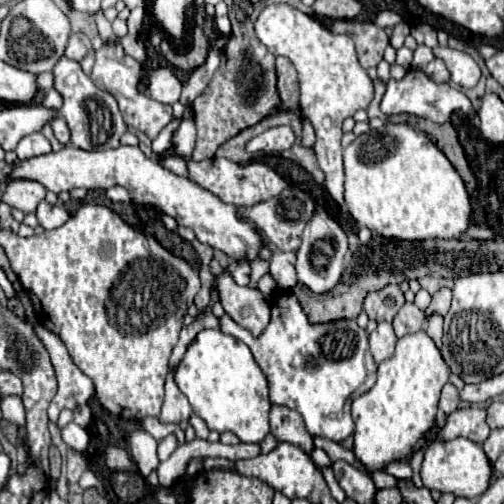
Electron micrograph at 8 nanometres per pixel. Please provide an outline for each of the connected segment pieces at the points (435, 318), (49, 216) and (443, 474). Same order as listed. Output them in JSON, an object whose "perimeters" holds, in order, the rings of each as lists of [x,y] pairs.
{"perimeters":[[[[433,314],[425,332],[433,338],[433,342],[437,344],[437,347],[440,349],[442,346],[442,337],[443,337],[443,318],[439,314]]],[[[39,202],[37,206],[37,220],[45,230],[53,230],[59,228],[61,224],[65,224],[65,220],[69,220],[69,214],[63,206],[51,206],[49,202]]],[[[455,438],[449,442],[431,442],[427,446],[423,466],[421,466],[421,480],[429,490],[451,492],[453,496],[461,496],[467,500],[479,498],[491,484],[493,466],[485,456],[483,448],[467,438]]]]}

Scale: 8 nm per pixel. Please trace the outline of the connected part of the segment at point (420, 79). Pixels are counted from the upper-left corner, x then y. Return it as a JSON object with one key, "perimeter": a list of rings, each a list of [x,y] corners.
{"perimeter":[[[409,70],[405,74],[403,80],[389,80],[387,84],[387,92],[381,100],[381,112],[385,112],[387,116],[393,116],[393,114],[413,114],[413,116],[419,116],[419,118],[427,118],[427,120],[433,120],[437,124],[443,124],[451,118],[453,112],[461,110],[463,114],[471,114],[473,108],[471,108],[471,102],[469,98],[451,88],[449,84],[437,84],[433,82],[425,72],[421,70]]]}

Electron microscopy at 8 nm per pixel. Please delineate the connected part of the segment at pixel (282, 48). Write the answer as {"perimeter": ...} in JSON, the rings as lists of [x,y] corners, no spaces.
{"perimeter":[[[289,4],[267,6],[255,22],[257,38],[275,54],[289,56],[299,76],[301,110],[309,118],[315,130],[313,150],[317,162],[325,172],[325,188],[337,204],[343,204],[343,146],[341,146],[341,124],[357,110],[367,108],[373,100],[373,80],[367,70],[361,68],[355,52],[355,44],[347,34],[333,34],[323,28],[311,16],[299,12]]]}

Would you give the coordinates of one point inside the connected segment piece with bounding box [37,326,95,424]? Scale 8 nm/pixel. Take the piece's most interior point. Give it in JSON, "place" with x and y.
{"place":[75,388]}

